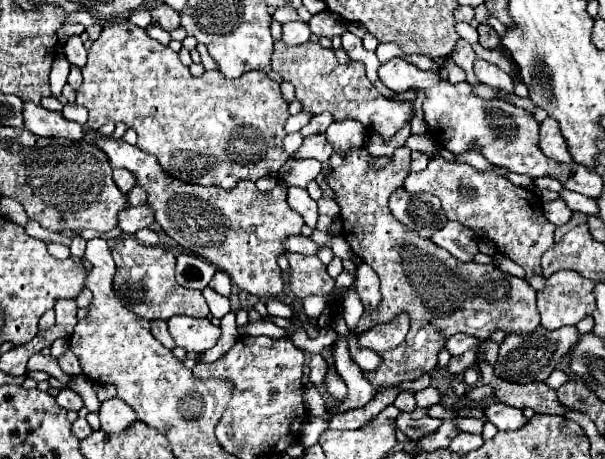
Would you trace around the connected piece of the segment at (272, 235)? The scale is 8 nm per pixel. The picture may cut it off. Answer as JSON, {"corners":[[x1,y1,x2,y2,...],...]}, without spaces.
{"corners":[[96,139,96,143,108,155,108,161,112,167,124,167,124,169,134,173,136,183,142,185,142,189,148,193,146,205,154,211,156,223,162,227,162,231,170,239,174,239,178,245,192,251,196,257,208,259,218,269,224,269,224,273,228,273,230,279,240,289,244,289,256,297,280,297,284,293,284,281,282,281,276,257,280,253,284,253,282,239,288,235,298,235,300,227,304,225,304,219,288,207,286,189,276,185,270,193,260,193,252,181,238,181,236,189,192,185,192,183,172,179,162,167,158,167,158,161,152,155,142,153,136,145,128,145,122,139,120,141]]}

